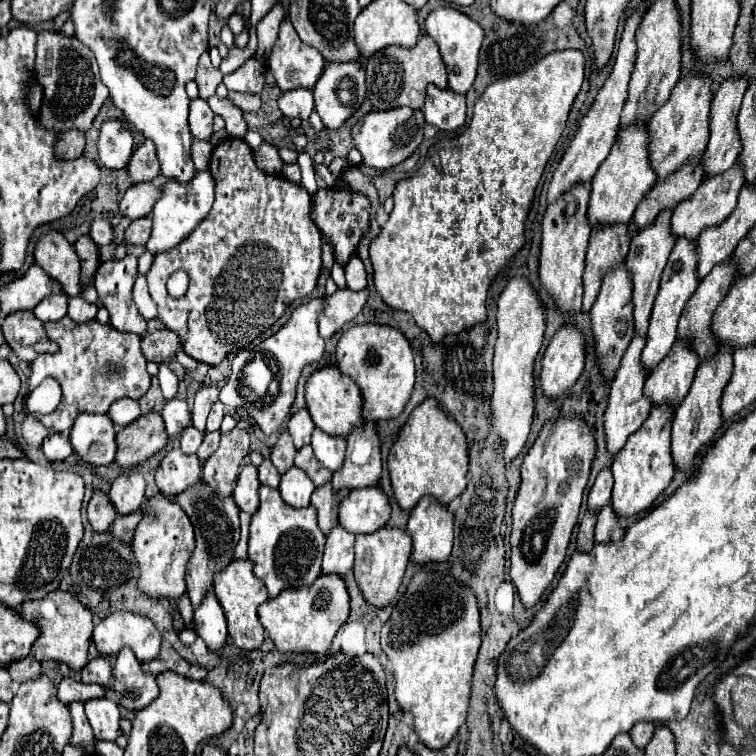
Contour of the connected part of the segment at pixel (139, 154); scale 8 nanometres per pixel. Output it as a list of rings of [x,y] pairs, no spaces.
[[[144,141],[140,147],[136,147],[128,163],[128,175],[134,183],[152,181],[158,177],[158,157],[152,141]]]

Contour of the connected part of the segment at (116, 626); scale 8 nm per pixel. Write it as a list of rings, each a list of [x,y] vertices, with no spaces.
[[[114,611],[108,617],[104,617],[96,625],[92,639],[102,655],[116,655],[122,647],[130,647],[138,657],[138,661],[150,661],[152,657],[156,657],[160,653],[160,643],[162,643],[162,635],[156,629],[156,625],[148,617],[140,617],[138,613],[130,611]]]

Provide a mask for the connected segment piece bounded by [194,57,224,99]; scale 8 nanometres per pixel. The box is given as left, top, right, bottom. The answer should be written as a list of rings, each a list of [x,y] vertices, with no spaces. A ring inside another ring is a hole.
[[[202,57],[198,61],[198,71],[196,71],[196,77],[194,77],[194,81],[198,85],[198,91],[200,91],[200,99],[212,97],[214,91],[216,91],[216,87],[222,83],[222,77],[224,75],[220,75],[220,71],[212,67],[210,59]]]

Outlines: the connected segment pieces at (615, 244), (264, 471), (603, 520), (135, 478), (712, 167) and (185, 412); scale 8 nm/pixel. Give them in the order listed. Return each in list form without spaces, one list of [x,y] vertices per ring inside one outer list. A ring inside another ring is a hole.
[[[606,225],[606,229],[592,229],[586,271],[584,271],[584,301],[582,309],[590,311],[596,301],[596,295],[602,285],[604,273],[618,265],[628,253],[628,235],[626,225]]]
[[[264,459],[264,463],[258,467],[258,473],[260,473],[260,483],[262,485],[268,485],[268,487],[278,487],[280,483],[280,473],[278,469],[272,465],[270,459]]]
[[[608,503],[602,513],[598,513],[598,523],[596,523],[596,543],[604,541],[620,541],[624,535],[626,527],[622,525],[620,517],[614,513],[612,505]]]
[[[130,469],[130,471],[122,471],[116,477],[108,495],[110,495],[112,505],[116,507],[118,515],[128,515],[142,507],[144,491],[146,491],[144,477],[136,469]]]
[[[732,77],[732,79],[722,81],[722,85],[718,87],[718,91],[714,95],[712,119],[710,119],[710,141],[708,141],[706,153],[704,153],[706,177],[730,169],[734,165],[734,161],[738,159],[738,149],[742,149],[742,145],[738,141],[736,117],[738,117],[738,109],[740,109],[740,103],[742,103],[746,87],[748,87],[748,79],[746,77]]]
[[[170,399],[170,401],[166,401],[164,411],[162,411],[162,417],[164,417],[166,431],[168,431],[170,437],[180,435],[180,433],[192,423],[192,421],[190,421],[188,403],[186,403],[186,401],[180,401],[180,399]]]

